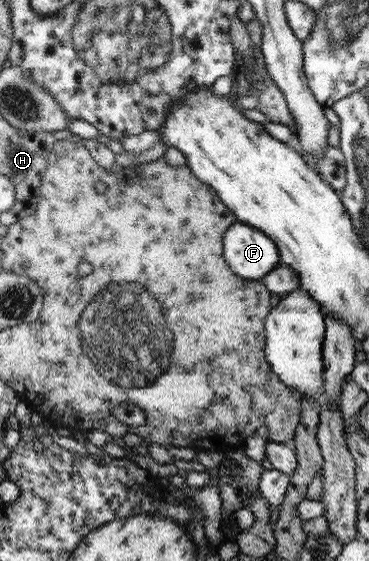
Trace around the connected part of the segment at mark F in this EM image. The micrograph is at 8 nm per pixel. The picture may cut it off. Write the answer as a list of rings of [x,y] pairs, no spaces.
[[[236,222],[224,234],[225,260],[241,279],[262,280],[279,265],[280,250],[264,231]]]

